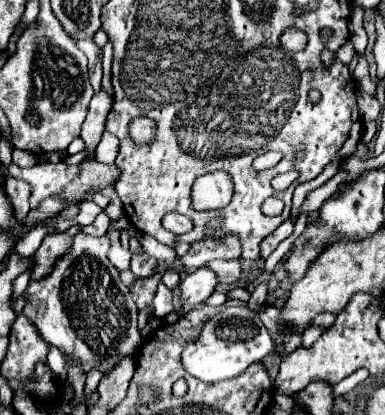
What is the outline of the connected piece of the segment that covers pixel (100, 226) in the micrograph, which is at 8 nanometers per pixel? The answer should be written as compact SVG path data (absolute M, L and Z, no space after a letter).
M100 212L98 218L90 226L82 228L82 232L90 234L90 236L104 236L106 230L108 230L108 226L110 226L110 216L106 212Z

